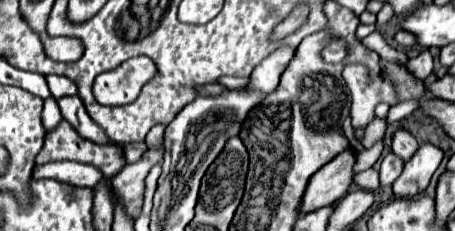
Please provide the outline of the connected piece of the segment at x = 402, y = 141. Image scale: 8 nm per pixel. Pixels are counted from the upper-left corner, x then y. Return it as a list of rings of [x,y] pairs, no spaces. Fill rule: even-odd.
[[[403,127],[393,135],[393,153],[401,157],[403,161],[409,161],[417,151],[417,141],[415,137]]]

